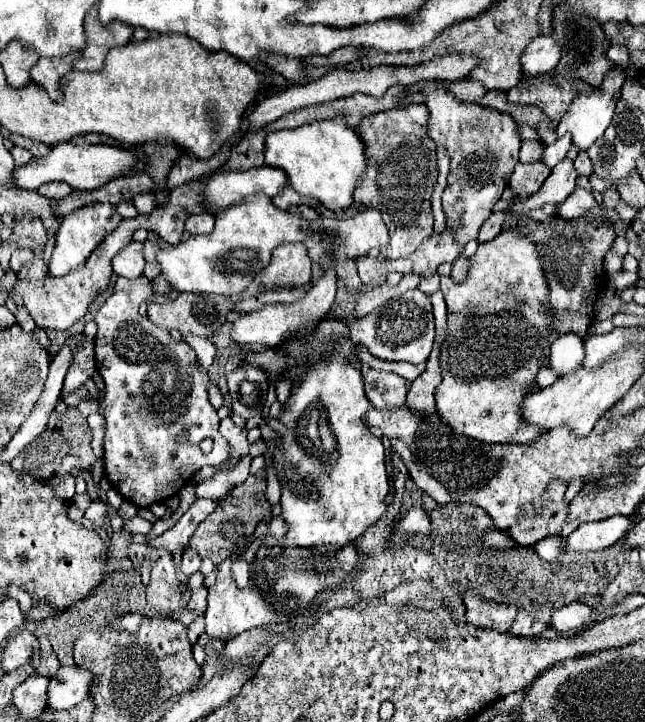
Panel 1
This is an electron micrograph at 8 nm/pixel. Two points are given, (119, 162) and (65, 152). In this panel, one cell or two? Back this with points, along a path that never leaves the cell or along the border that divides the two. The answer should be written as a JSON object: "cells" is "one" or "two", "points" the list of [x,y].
{"cells":"one","points":[[82,162]]}

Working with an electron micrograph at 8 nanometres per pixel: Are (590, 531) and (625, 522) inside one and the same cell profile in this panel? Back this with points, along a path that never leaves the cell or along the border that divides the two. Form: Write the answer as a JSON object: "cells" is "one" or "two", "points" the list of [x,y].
{"cells":"one","points":[[607,528]]}

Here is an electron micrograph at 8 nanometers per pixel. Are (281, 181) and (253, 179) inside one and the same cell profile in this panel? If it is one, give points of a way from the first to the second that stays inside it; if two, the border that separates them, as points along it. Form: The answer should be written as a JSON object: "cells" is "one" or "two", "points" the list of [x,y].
{"cells":"one","points":[[267,181]]}

